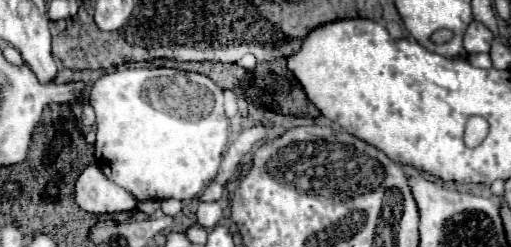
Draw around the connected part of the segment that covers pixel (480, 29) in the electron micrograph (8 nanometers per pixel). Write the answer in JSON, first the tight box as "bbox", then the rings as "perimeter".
{"bbox":[464,21,492,55],"perimeter":[[[472,21],[464,33],[464,49],[468,55],[474,53],[488,53],[490,51],[490,43],[492,43],[492,33],[480,23],[480,21]]]}

